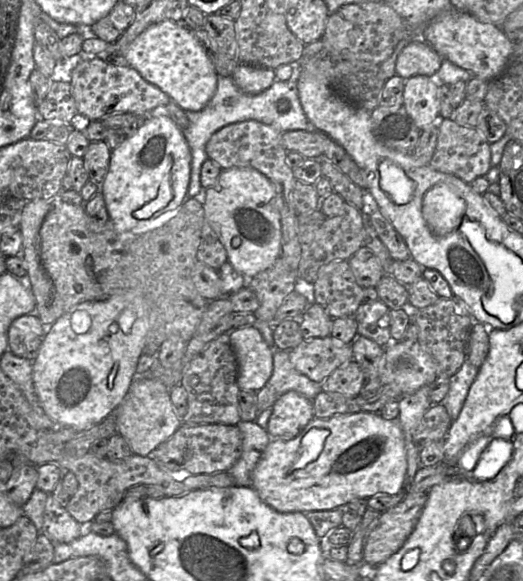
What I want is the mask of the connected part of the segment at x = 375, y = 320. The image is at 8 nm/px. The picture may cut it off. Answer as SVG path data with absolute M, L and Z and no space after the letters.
M380 300L362 303L354 315L357 321L357 333L385 347L391 338L390 309Z

